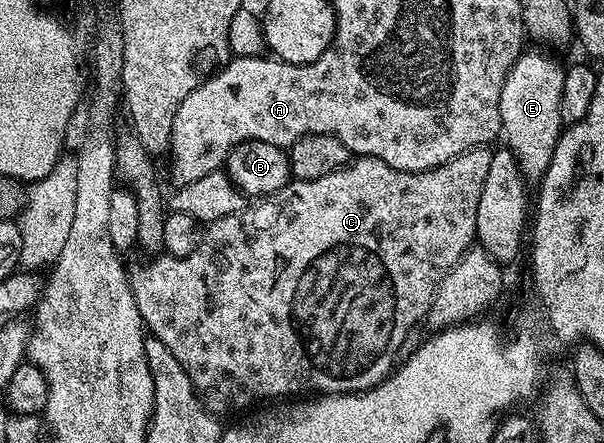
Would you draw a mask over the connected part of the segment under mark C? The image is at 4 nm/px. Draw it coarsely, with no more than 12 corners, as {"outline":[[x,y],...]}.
{"outline":[[357,157],[128,270],[214,415],[364,393],[491,168]]}

